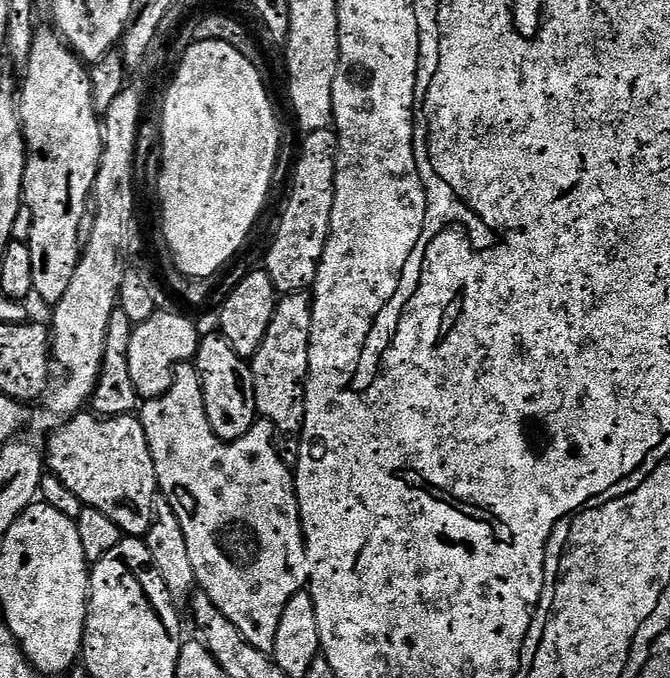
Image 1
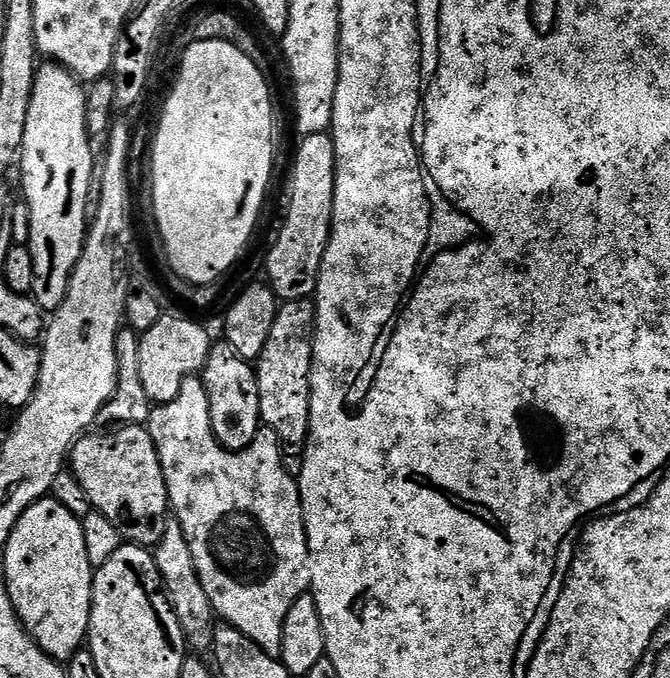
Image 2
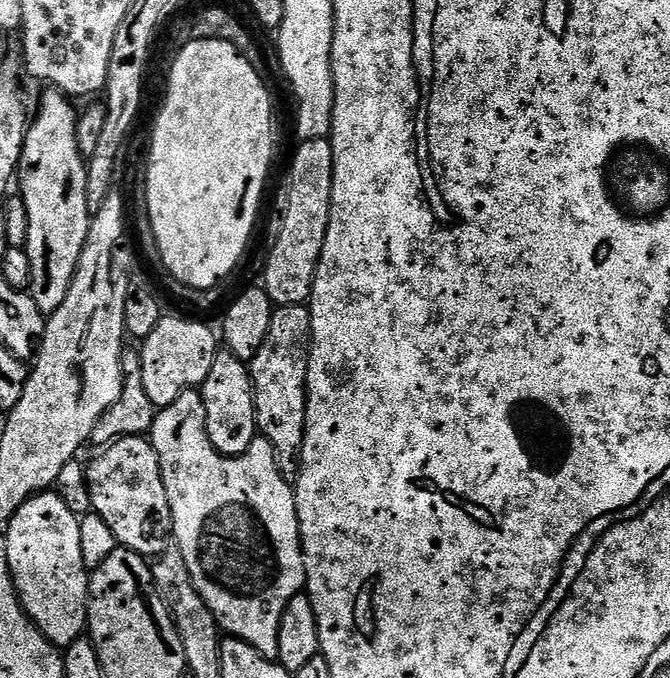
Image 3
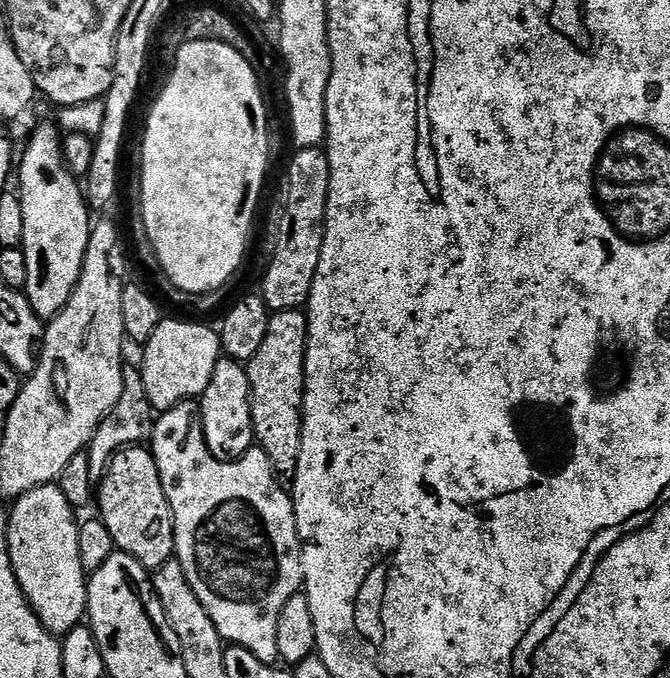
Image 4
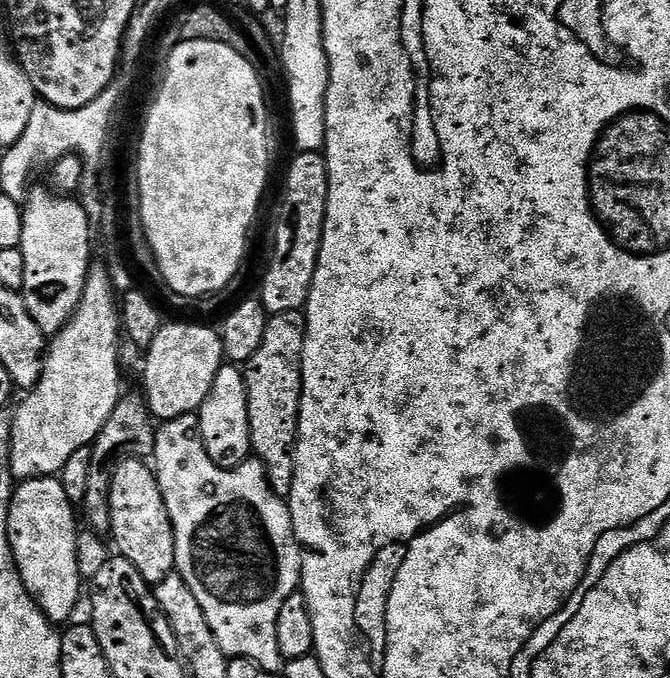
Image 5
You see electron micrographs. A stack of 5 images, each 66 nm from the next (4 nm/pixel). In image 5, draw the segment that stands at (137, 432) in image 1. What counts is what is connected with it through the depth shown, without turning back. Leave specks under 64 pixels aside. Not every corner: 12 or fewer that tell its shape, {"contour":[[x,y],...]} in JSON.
{"contour":[[140,458],[115,465],[110,536],[155,586],[176,547],[156,473]]}

